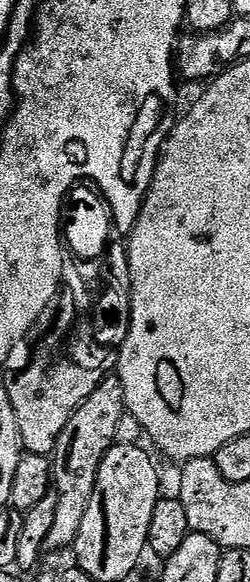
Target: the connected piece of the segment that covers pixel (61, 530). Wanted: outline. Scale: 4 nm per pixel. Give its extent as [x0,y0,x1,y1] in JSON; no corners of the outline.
[50,375,127,546]

